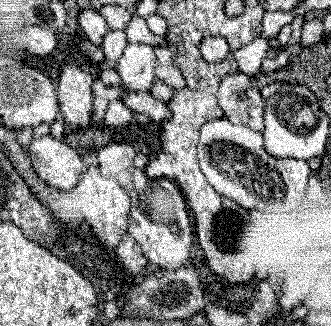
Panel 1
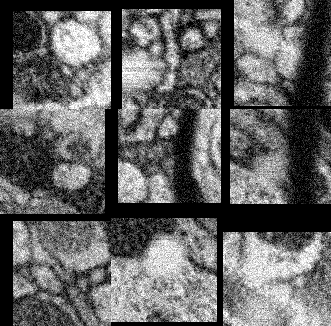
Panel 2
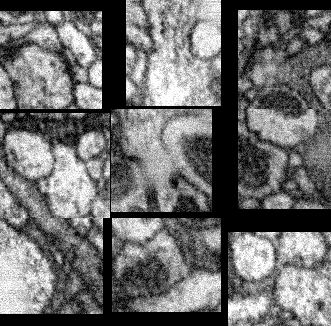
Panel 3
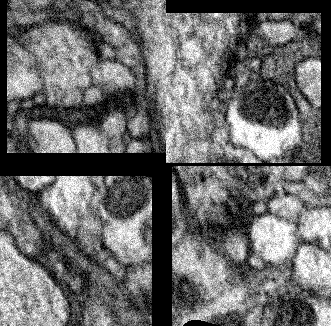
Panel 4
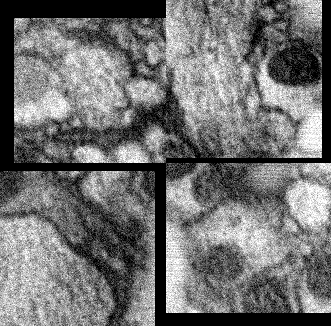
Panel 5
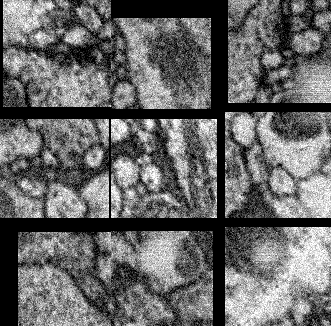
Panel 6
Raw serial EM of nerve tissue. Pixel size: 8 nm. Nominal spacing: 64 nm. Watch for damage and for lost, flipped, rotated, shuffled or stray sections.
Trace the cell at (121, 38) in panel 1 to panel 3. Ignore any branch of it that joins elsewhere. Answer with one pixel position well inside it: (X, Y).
(82, 48)

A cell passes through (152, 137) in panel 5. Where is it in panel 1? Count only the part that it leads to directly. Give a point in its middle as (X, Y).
(115, 158)

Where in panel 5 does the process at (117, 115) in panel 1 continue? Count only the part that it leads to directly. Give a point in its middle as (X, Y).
(127, 120)

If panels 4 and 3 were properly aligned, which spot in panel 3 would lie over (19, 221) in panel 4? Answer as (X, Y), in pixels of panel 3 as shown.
(15, 209)

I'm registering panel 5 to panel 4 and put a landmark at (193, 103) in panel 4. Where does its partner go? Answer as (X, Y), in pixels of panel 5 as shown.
(224, 69)

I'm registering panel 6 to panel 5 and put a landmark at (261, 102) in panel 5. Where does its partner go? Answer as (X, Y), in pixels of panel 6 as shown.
(263, 158)

